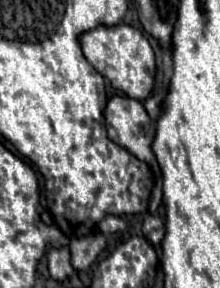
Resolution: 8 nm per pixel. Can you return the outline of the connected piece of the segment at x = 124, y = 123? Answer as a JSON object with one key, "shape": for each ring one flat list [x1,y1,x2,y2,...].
{"shape":[[114,95,108,99,104,107,104,119,106,119,106,131,108,137,126,147,132,155,146,161,156,175,160,175,156,157,150,149,156,127,146,115,142,103,132,97,120,97]]}

